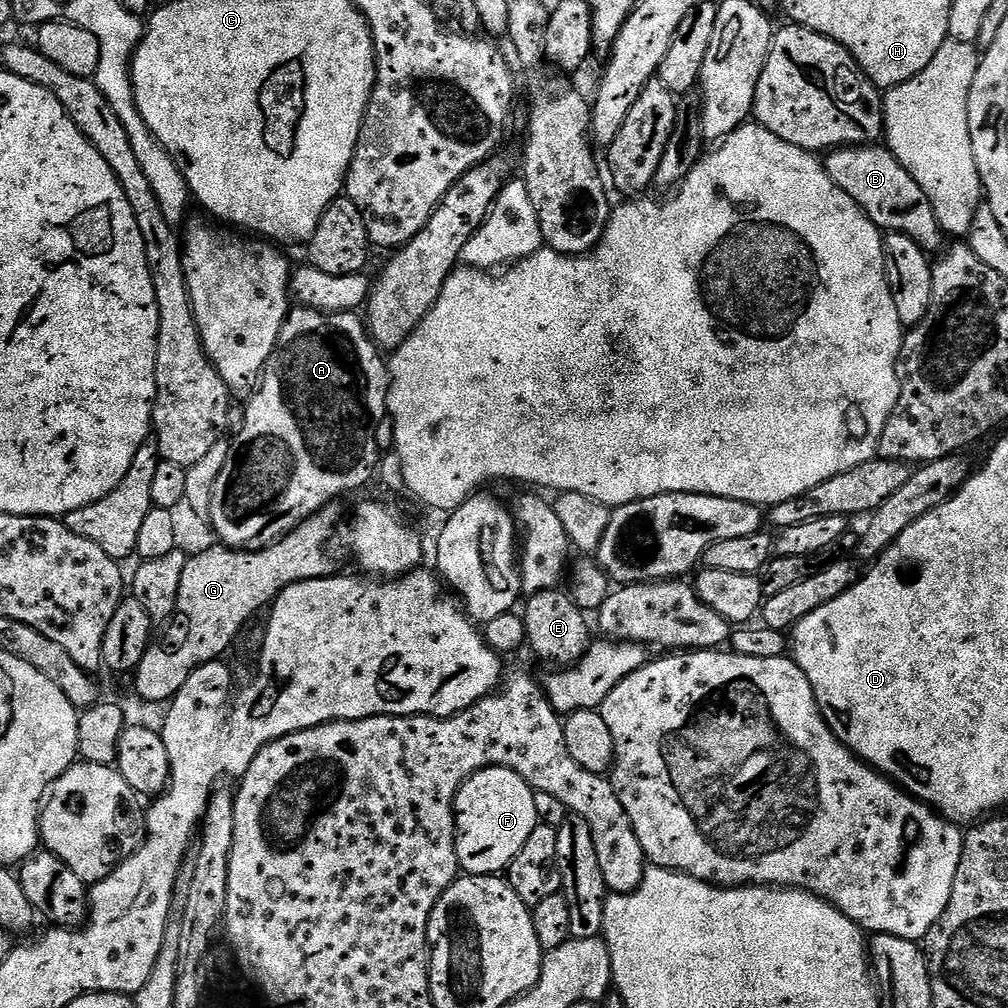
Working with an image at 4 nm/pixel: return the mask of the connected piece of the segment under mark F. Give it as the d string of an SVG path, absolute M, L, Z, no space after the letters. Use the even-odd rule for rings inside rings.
M484 768L475 772L456 795L456 853L461 869L470 876L494 876L503 873L526 838L536 828L538 810L534 810L534 789L509 768Z

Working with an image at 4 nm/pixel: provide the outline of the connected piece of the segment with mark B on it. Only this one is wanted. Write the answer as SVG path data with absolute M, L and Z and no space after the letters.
M845 146L829 151L827 156L828 177L860 207L861 213L877 228L906 234L929 254L939 253L945 247L946 233L940 227L939 215L930 198L926 198L922 186L914 182L911 174L887 147Z

